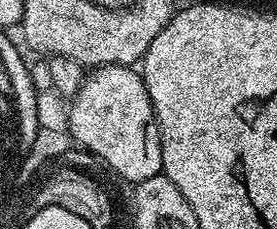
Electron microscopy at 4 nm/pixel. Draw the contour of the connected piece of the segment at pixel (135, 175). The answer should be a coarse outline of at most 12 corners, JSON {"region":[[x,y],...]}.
{"region":[[99,65],[68,132],[129,183],[162,173],[137,68]]}

